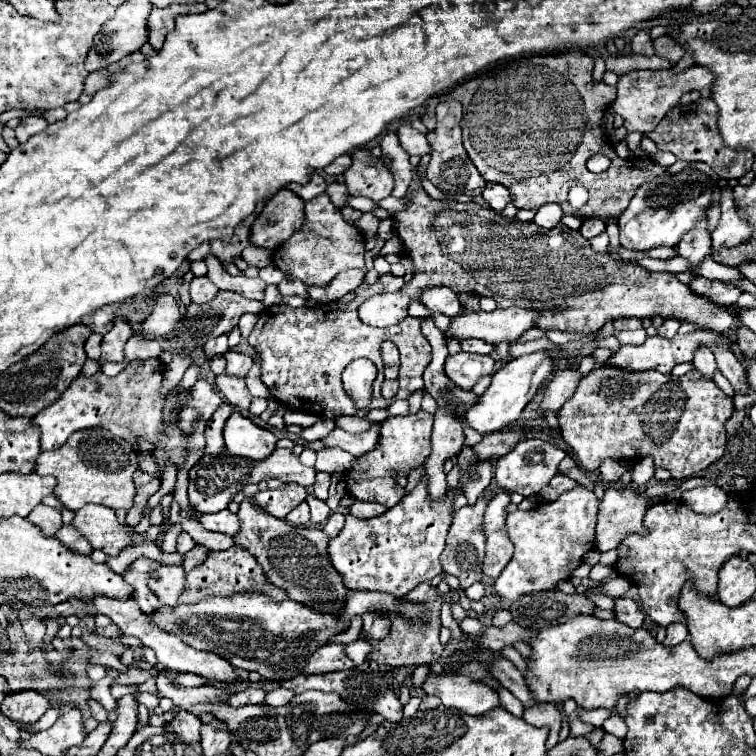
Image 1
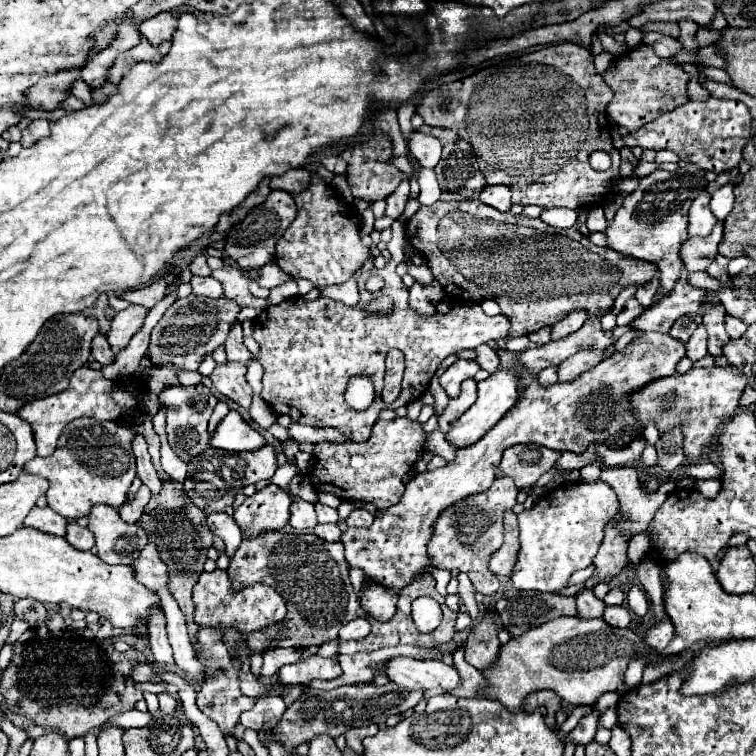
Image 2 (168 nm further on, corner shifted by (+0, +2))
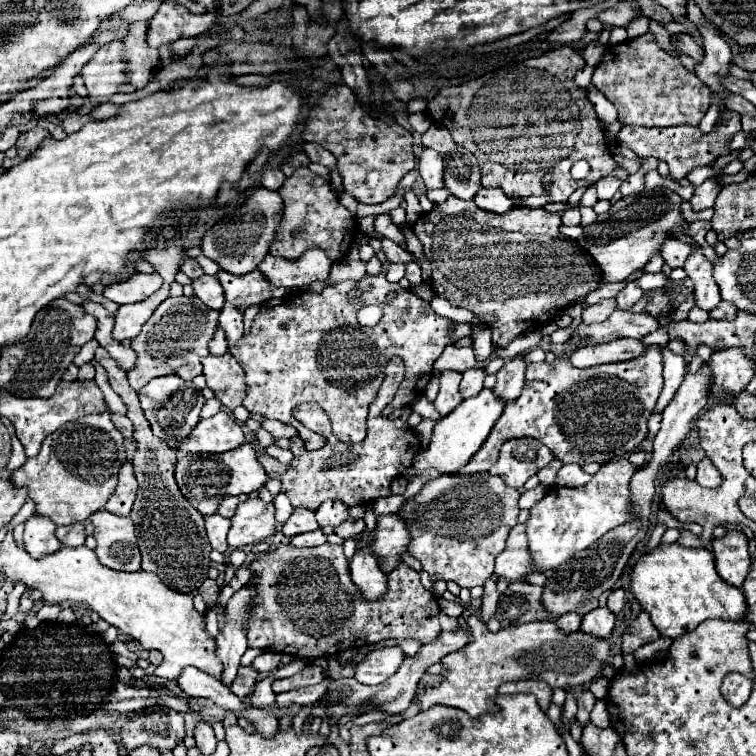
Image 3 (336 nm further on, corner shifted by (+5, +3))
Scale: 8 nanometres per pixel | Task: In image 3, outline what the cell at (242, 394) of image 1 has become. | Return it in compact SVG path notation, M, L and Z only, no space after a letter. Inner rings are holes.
M229 352L223 356L209 354L203 358L203 374L207 378L207 386L215 392L227 410L235 410L243 404L245 374Z

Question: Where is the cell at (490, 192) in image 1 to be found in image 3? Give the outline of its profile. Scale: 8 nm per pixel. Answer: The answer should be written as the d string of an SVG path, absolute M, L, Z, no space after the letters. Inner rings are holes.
M481 188L479 194L475 194L473 202L481 210L489 210L495 214L503 214L513 208L513 200L509 200L501 188Z

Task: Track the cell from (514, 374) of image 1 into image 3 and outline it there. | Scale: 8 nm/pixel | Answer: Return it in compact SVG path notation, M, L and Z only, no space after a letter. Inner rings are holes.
M483 388L477 396L463 400L451 414L437 420L429 448L415 456L413 466L417 470L437 468L441 474L455 474L481 448L481 444L489 436L493 424L503 414L503 408L505 408L503 400L491 388Z

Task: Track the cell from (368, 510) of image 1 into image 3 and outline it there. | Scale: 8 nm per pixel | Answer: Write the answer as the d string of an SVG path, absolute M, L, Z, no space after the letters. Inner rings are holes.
M351 518L343 524L339 524L335 528L335 534L339 534L341 538L357 538L363 530L365 530L365 522L361 518Z

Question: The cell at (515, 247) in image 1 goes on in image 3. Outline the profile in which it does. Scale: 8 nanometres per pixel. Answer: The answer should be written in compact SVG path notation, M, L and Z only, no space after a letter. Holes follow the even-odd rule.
M449 196L445 204L425 212L411 230L421 240L423 252L431 262L431 288L435 294L447 298L453 306L471 310L475 316L483 318L485 324L489 324L491 318L497 318L499 328L493 328L493 344L505 348L519 334L545 326L567 306L583 300L603 284L591 254L559 232L559 220L559 214L551 214L543 208L511 208L505 214L487 214L487 210L479 210L473 200ZM509 232L517 232L517 242L507 240Z

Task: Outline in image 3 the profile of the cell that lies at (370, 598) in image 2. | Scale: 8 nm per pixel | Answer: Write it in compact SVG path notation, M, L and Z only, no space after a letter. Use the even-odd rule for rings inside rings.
M367 548L357 550L349 566L351 566L351 580L355 582L359 592L363 592L363 598L371 602L387 592L387 576L381 572L377 558L369 554Z

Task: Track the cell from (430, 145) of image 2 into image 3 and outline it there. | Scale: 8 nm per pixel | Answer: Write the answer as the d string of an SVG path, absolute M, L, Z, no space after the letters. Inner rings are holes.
M421 148L421 154L417 158L417 170L427 186L427 190L443 188L443 158L435 154L431 148Z

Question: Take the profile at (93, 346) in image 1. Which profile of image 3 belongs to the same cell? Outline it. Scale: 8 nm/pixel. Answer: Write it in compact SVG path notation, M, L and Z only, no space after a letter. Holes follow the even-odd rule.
M103 346L97 348L95 360L107 370L111 388L123 398L127 404L129 420L133 422L137 452L133 458L135 476L139 480L139 494L131 510L131 520L135 524L135 534L139 538L139 550L143 564L141 568L147 572L155 572L165 586L179 592L193 592L207 578L209 570L209 552L211 544L207 542L207 532L203 524L203 516L183 498L177 482L175 482L175 462L177 452L173 452L163 440L155 438L151 426L139 406L139 394L129 386L127 372L121 370L115 360L107 354Z

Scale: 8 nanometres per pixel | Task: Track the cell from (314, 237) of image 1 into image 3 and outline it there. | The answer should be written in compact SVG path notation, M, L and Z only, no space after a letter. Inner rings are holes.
M305 166L297 168L291 174L291 178L287 178L285 184L279 188L279 194L285 202L285 210L283 210L283 220L277 226L269 254L295 260L301 258L309 248L321 248L327 252L329 258L333 258L333 262L341 260L347 254L357 232L357 220L339 202L337 194L321 176L313 174Z

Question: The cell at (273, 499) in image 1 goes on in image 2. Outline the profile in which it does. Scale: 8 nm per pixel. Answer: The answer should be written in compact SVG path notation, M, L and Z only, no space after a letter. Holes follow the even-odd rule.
M276 485L258 491L234 511L238 527L246 539L254 539L266 531L280 531L290 519L292 497Z

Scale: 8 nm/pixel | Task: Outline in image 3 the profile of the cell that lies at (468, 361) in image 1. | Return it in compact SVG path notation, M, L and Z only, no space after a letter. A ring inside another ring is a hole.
M445 370L441 372L441 388L435 400L435 408L441 416L447 416L463 398L459 396L459 382L461 374L455 370Z

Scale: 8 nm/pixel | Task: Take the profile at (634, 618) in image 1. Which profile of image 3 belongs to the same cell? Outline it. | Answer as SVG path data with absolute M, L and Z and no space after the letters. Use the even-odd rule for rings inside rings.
M595 608L583 616L581 630L597 638L609 638L615 626L615 614L609 608Z

